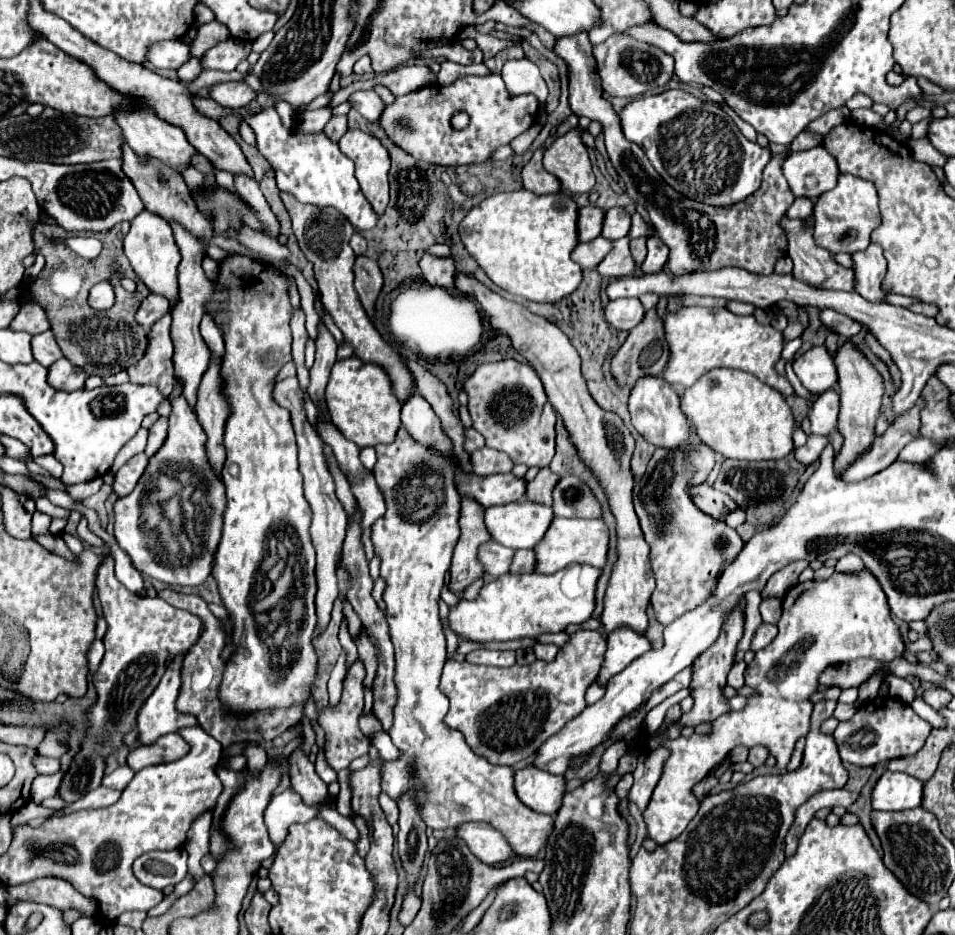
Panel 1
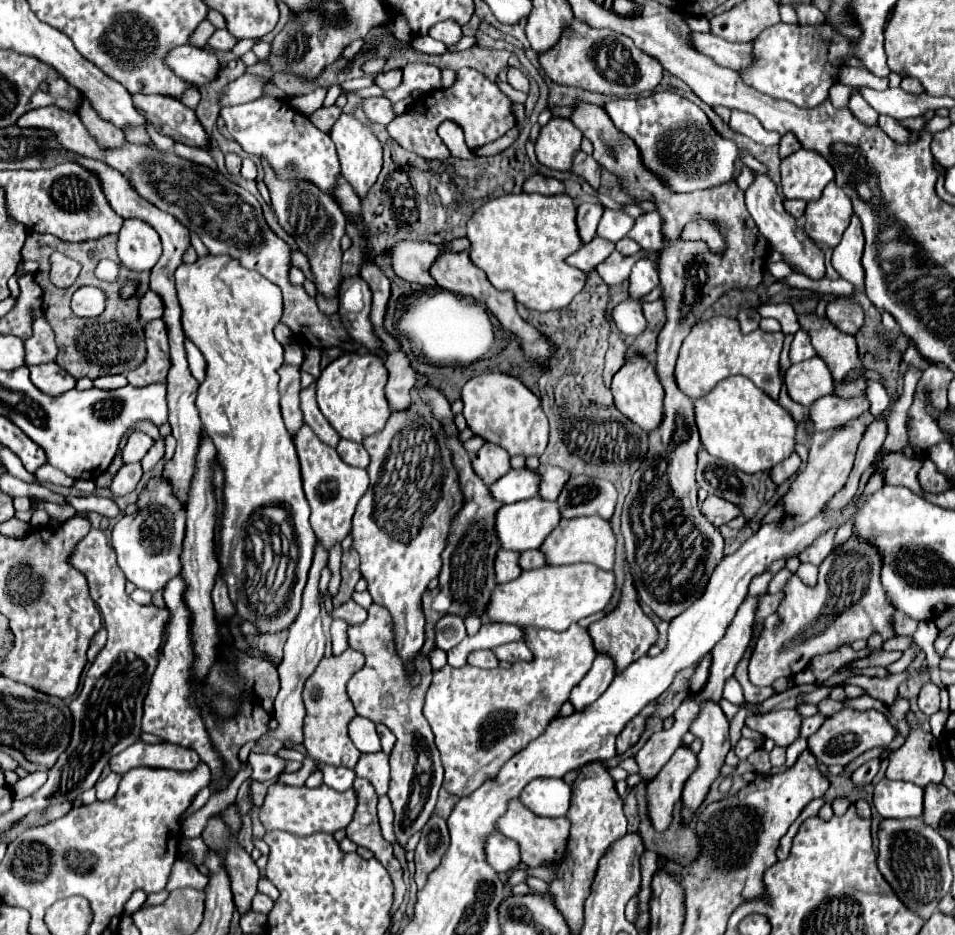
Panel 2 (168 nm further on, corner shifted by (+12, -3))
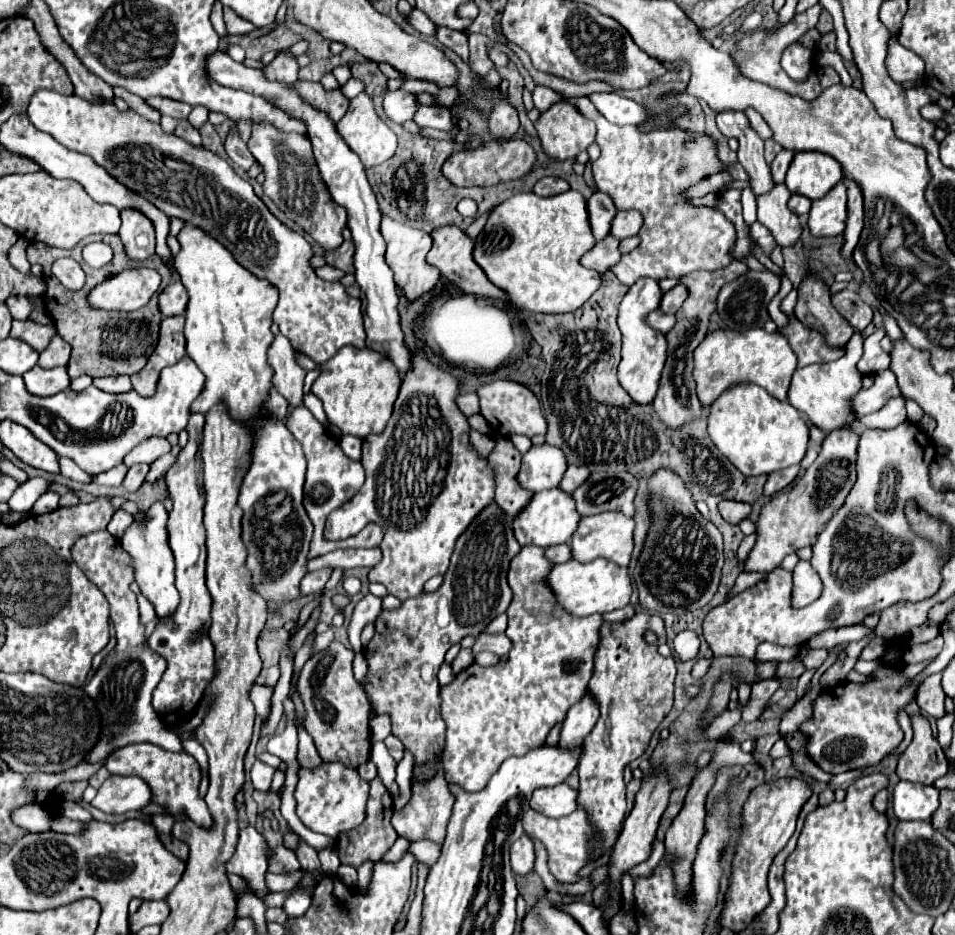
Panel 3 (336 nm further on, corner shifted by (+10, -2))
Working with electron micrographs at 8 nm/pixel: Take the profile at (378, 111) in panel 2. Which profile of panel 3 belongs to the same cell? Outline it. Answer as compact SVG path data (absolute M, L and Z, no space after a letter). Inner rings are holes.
M399 89L399 91L387 91L387 95L383 99L383 107L391 121L405 123L415 117L415 113L419 109L419 101L417 101L417 95Z

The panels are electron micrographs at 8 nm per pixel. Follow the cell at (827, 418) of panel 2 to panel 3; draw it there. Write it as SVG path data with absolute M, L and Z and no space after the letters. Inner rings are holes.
M883 369L879 373L875 373L875 383L869 389L861 389L857 393L857 397L853 399L853 409L855 409L855 417L863 417L867 413L879 411L891 397L899 397L901 391L897 387L895 375L889 369Z

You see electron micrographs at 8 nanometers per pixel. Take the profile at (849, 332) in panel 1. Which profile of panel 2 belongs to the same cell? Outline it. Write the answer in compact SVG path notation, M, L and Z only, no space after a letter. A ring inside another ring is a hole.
M851 298L835 300L827 304L827 320L845 334L857 334L863 324L863 308Z

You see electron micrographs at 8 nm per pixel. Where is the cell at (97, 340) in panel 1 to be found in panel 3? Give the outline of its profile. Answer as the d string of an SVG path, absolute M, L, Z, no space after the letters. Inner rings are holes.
M91 235L91 237L85 237L75 249L55 249L55 247L47 247L45 243L29 243L27 247L27 259L29 263L39 263L47 269L47 275L45 275L45 281L47 281L47 293L43 297L45 305L47 305L47 313L51 315L53 323L55 323L55 329L57 333L73 347L73 353L71 353L71 363L67 365L67 371L69 371L69 377L79 377L79 375L91 375L91 377L107 377L107 375L133 375L133 373L139 373L145 363L149 361L151 353L155 351L155 345L159 341L159 323L163 319L161 311L159 311L159 305L157 305L157 299L151 299L151 303L147 303L147 307L139 309L139 311L133 311L133 313L117 313L117 311L95 311L89 301L87 301L87 295L99 285L103 283L105 279L117 275L119 271L125 271L129 267L137 267L137 265L145 265L145 267L151 267L155 269L161 277L163 277L163 285L169 285L171 281L171 273L169 269L163 265L163 259L153 255L149 257L147 261L133 261L127 257L125 249L123 249L123 243L119 239L119 235ZM93 241L105 241L113 247L113 259L101 267L101 269L93 269L89 267L83 257L81 257L81 249L87 245L87 243L93 243ZM59 257L77 257L79 265L83 265L83 271L87 273L87 283L83 289L79 291L69 291L69 289L63 289L63 285L57 281L55 275L49 273L51 265L55 259Z

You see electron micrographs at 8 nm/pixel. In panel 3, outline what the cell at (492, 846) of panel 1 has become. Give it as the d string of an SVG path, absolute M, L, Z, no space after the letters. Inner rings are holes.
M523 835L511 845L511 867L517 875L527 875L529 871L533 871L533 865L535 865L535 849L531 839Z

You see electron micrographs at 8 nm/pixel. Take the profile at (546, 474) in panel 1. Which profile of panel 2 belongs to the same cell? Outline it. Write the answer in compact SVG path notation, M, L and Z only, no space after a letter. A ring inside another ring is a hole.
M539 466L539 476L541 476L541 484L539 484L539 496L543 500L557 500L565 480L569 480L569 474L557 466Z

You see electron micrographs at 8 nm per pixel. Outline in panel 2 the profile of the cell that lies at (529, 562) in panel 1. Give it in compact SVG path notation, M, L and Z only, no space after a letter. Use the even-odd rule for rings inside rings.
M541 550L521 552L521 556L519 556L519 566L521 566L523 570L533 570L533 568L545 566L545 560L543 560L543 556L541 556Z

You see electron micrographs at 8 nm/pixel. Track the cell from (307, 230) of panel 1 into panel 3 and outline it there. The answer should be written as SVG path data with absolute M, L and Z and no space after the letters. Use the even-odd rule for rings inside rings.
M259 121L253 123L251 127L251 137L247 141L247 147L257 159L257 163L263 167L265 195L271 197L289 219L297 221L325 251L339 247L343 243L341 231L347 225L347 211L341 205L337 205L329 195L327 185L319 175L311 151L311 141L301 133L295 131L283 133L271 127L269 121Z

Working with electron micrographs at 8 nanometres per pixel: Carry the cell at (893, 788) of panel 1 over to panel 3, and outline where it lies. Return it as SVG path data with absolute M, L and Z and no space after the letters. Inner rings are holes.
M899 781L893 791L893 809L901 821L929 821L939 807L939 791L933 785Z

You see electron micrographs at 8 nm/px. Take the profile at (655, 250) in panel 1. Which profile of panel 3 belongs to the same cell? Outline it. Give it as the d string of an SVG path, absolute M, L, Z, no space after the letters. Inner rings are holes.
M639 279L621 301L617 325L623 333L623 349L621 349L621 363L619 363L619 383L625 391L633 397L635 403L651 403L655 399L655 391L659 387L661 369L667 359L667 337L665 333L647 325L647 315L655 311L661 303L663 291L659 289L655 279Z

